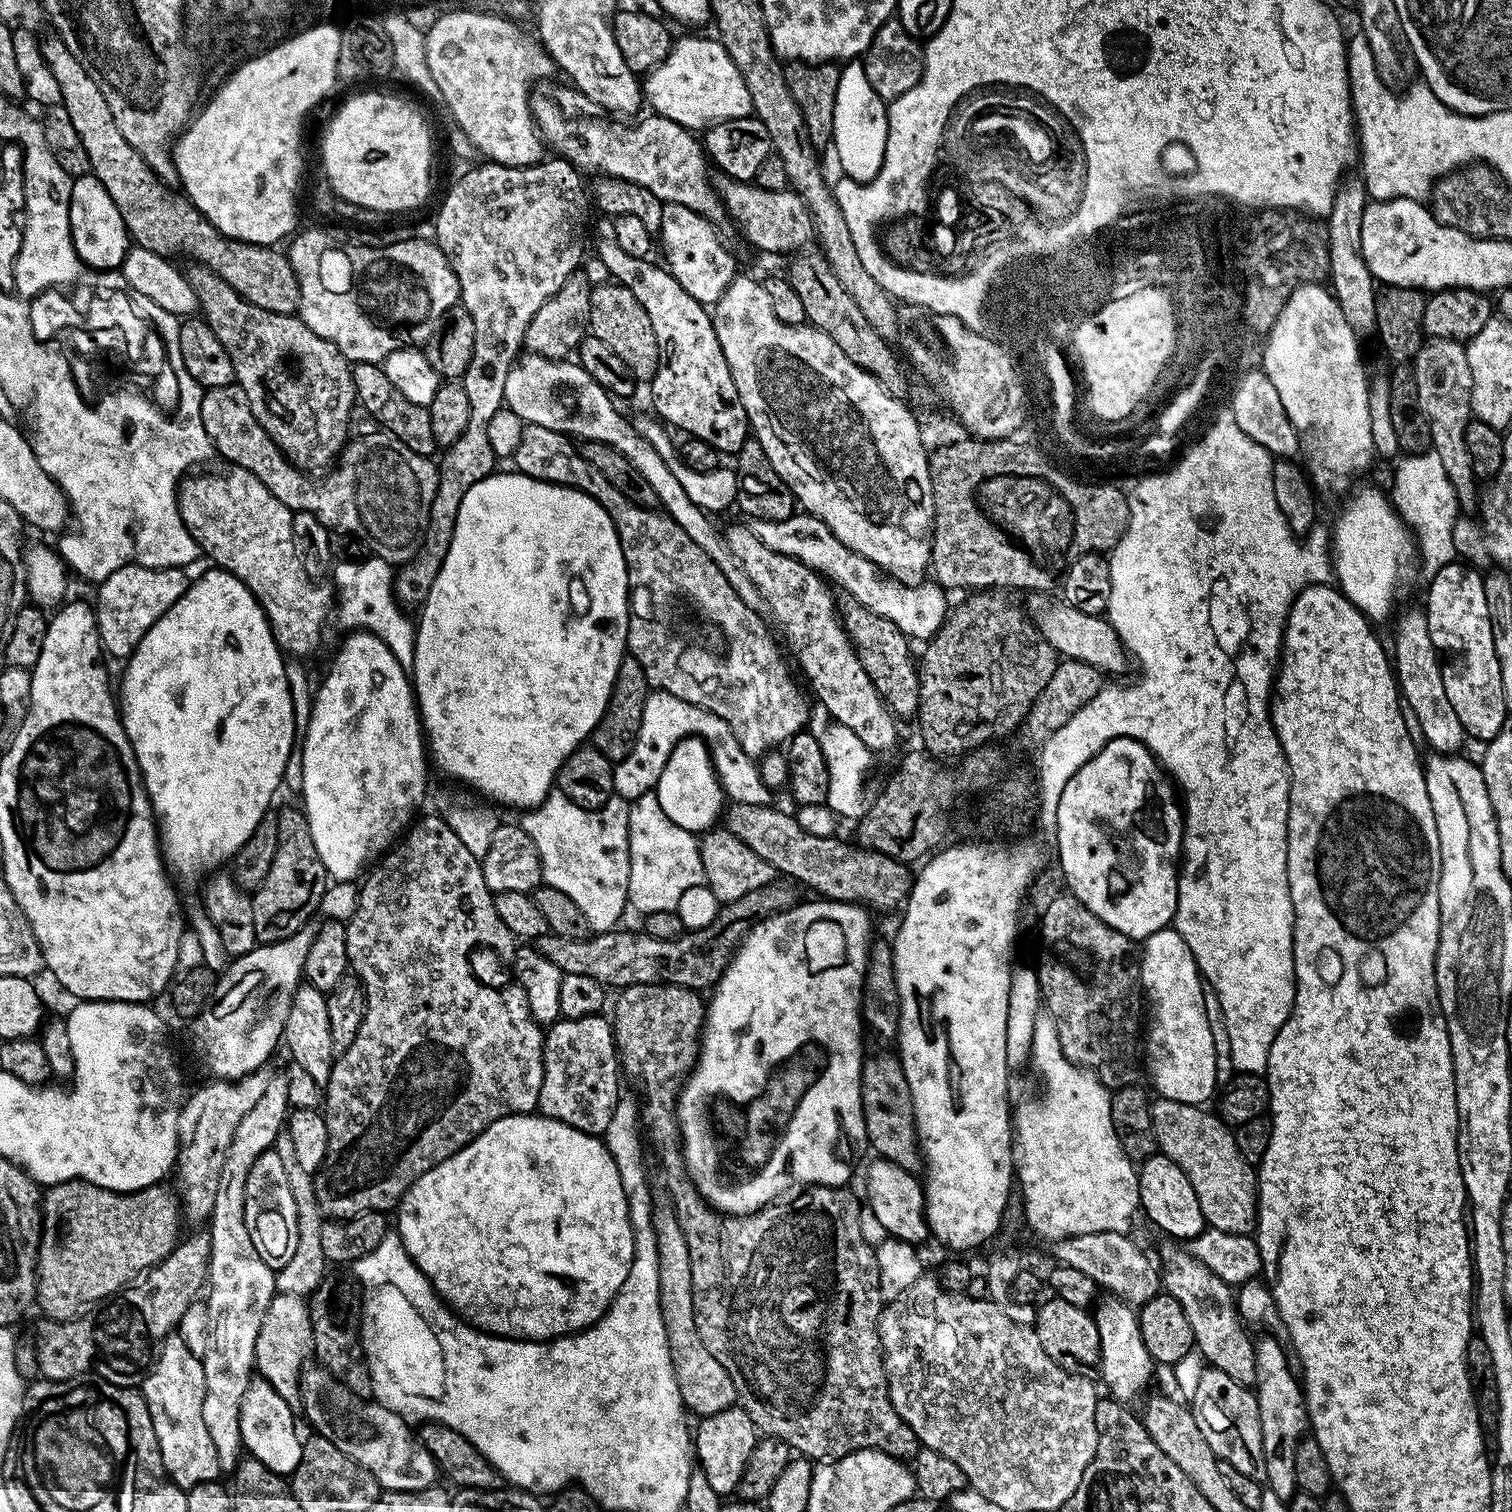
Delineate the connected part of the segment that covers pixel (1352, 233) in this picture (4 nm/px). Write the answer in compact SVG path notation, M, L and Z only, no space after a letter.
M1345 183L1337 191L1332 212L1326 218L1326 231L1328 234L1328 259L1326 267L1332 275L1331 291L1334 293L1342 314L1346 314L1346 322L1358 334L1375 333L1376 331L1376 293L1378 291L1377 281L1372 279L1370 270L1360 253L1360 242L1362 238L1362 214L1364 208L1370 203L1368 189L1363 183Z

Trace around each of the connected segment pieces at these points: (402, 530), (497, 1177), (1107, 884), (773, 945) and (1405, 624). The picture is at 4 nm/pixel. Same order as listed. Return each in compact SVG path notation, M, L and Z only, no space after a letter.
M233 382L221 388L207 389L202 398L202 426L206 426L206 434L212 440L213 449L220 452L229 461L229 465L245 468L278 498L293 513L309 512L322 522L329 530L351 532L366 542L366 548L373 557L386 561L393 566L407 564L416 557L416 549L424 544L424 529L428 526L430 518L430 506L434 502L434 494L438 490L438 478L440 473L435 463L429 457L422 454L414 454L410 446L406 446L398 438L383 430L376 432L364 432L360 437L349 439L345 444L343 455L335 461L331 469L332 476L325 480L315 480L315 475L307 471L295 468L284 457L280 447L262 430L258 418L254 416L254 410L250 410L250 398L246 398L246 390L242 390L239 384Z
M539 1114L502 1118L490 1125L482 1134L478 1134L474 1142L458 1150L458 1154L426 1170L422 1178L418 1178L408 1187L399 1202L395 1216L394 1228L406 1254L410 1254L418 1270L422 1270L422 1274L432 1283L432 1288L440 1295L440 1299L472 1327L488 1332L491 1336L505 1336L511 1340L551 1342L561 1336L591 1328L597 1320L604 1317L604 1312L612 1304L612 1299L622 1290L622 1282L626 1282L626 1274L630 1274L634 1258L634 1234L630 1230L628 1199L622 1190L618 1166L614 1164L614 1158L604 1145L603 1139L586 1134L582 1130L574 1130L574 1126L566 1126L549 1116Z
M1114 738L1076 771L1074 778L1066 782L1062 798L1058 798L1054 843L1060 855L1060 872L1068 883L1067 891L1098 914L1102 922L1137 942L1173 923L1184 814L1169 777L1145 744L1134 738Z
M812 898L809 904L803 902L795 906L774 914L766 918L761 924L756 924L748 932L739 948L736 950L728 969L722 974L722 978L715 984L714 991L711 993L712 1001L709 999L706 1004L706 1019L704 1022L704 1031L700 1042L700 1059L696 1062L696 1067L688 1073L688 1078L684 1082L684 1087L680 1090L680 1098L676 1101L676 1120L680 1124L680 1143L684 1153L684 1168L688 1172L689 1178L692 1179L692 1185L707 1204L716 1212L722 1212L725 1216L749 1216L758 1210L762 1210L768 1204L779 1201L780 1196L787 1190L791 1184L800 1184L796 1186L815 1186L817 1184L828 1184L831 1188L838 1188L849 1183L852 1173L857 1171L860 1155L866 1152L868 1135L864 1125L864 1107L862 1106L862 1094L860 1093L860 1070L862 1061L866 1055L864 1049L864 1032L862 1027L862 1009L864 1006L864 976L868 973L868 953L870 951L870 939L868 935L872 932L872 924L868 921L868 916L863 907L858 904L845 904L843 900L825 900L823 898Z
M1423 607L1408 608L1398 616L1395 617L1396 641L1393 642L1391 651L1394 653L1394 675L1403 703L1414 724L1416 719L1416 724L1433 753L1459 753L1466 741L1466 733L1462 722L1458 722L1458 714L1454 714L1454 706L1450 706L1450 698L1446 698L1446 686L1442 686L1440 653L1430 639L1427 611Z

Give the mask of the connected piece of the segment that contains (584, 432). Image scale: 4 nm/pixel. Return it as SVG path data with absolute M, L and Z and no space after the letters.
M523 353L506 376L503 396L505 407L518 414L525 424L544 426L581 441L602 441L604 445L618 450L649 482L663 511L678 522L678 526L682 527L695 545L701 546L703 552L722 570L722 574L726 574L738 595L756 612L765 611L762 594L743 570L742 562L734 557L723 535L709 521L709 515L690 501L689 494L683 490L681 482L666 466L654 446L641 438L635 425L618 412L613 397L579 363L567 359L550 360L536 353Z

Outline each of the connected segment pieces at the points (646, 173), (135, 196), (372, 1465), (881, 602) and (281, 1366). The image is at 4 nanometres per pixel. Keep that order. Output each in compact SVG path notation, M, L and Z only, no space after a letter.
M537 83L528 97L528 105L541 137L551 151L552 148L556 151L553 153L557 157L569 160L585 173L617 176L619 180L642 186L665 204L681 204L710 221L725 219L720 193L708 181L710 161L701 141L697 137L695 140L689 129L655 114L641 115L635 121L637 124L632 125L613 118L574 86L552 83Z
M49 34L48 37L40 40L40 53L42 58L46 58L46 66L50 66L50 74L54 74L54 79L58 81L60 103L64 105L66 114L70 114L70 122L74 126L74 131L78 133L80 145L86 149L86 158L90 158L91 174L96 176L98 182L114 200L115 206L118 206L131 239L139 247L159 256L169 258L189 256L199 267L208 268L215 276L222 278L222 282L234 286L236 293L246 302L254 306L262 306L262 310L270 310L274 314L293 315L300 307L300 295L298 278L290 266L287 255L267 244L247 244L229 236L222 236L220 231L192 205L187 195L179 191L171 192L168 189L169 185L157 176L155 170L148 167L142 154L138 154L138 150L134 150L134 146L130 146L130 142L122 138L122 130L118 130L118 125L114 122L114 114L110 114L110 106L106 106L106 98L98 82L84 69L82 62L68 49L66 42L62 42L55 34Z
M322 1366L305 1367L302 1372L302 1399L304 1412L313 1424L315 1431L334 1442L346 1456L362 1468L367 1469L376 1478L381 1489L390 1491L419 1492L431 1488L437 1483L438 1467L436 1460L426 1450L415 1431L411 1432L409 1421L405 1417L391 1412L389 1408L373 1402L371 1399L354 1394L342 1382L338 1382Z
M793 514L785 520L758 520L751 525L752 533L770 550L800 560L808 567L827 578L837 589L853 596L874 614L894 622L913 641L927 642L936 635L950 611L950 604L944 601L945 589L935 582L916 582L909 586L892 578L885 578L881 569L866 557L850 550L829 527L817 516Z
M277 1293L272 1297L263 1318L262 1330L255 1343L256 1368L259 1375L289 1400L299 1395L300 1371L315 1355L316 1342L307 1301L298 1295Z

